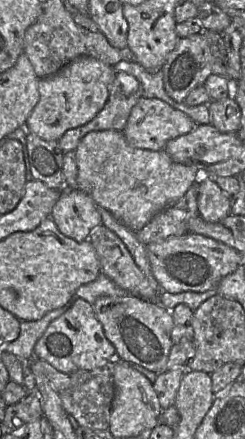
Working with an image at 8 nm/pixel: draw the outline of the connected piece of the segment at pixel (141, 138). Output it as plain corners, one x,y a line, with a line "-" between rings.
140,98
131,110
123,134
132,147
163,150
168,141
191,132
195,122
156,98

